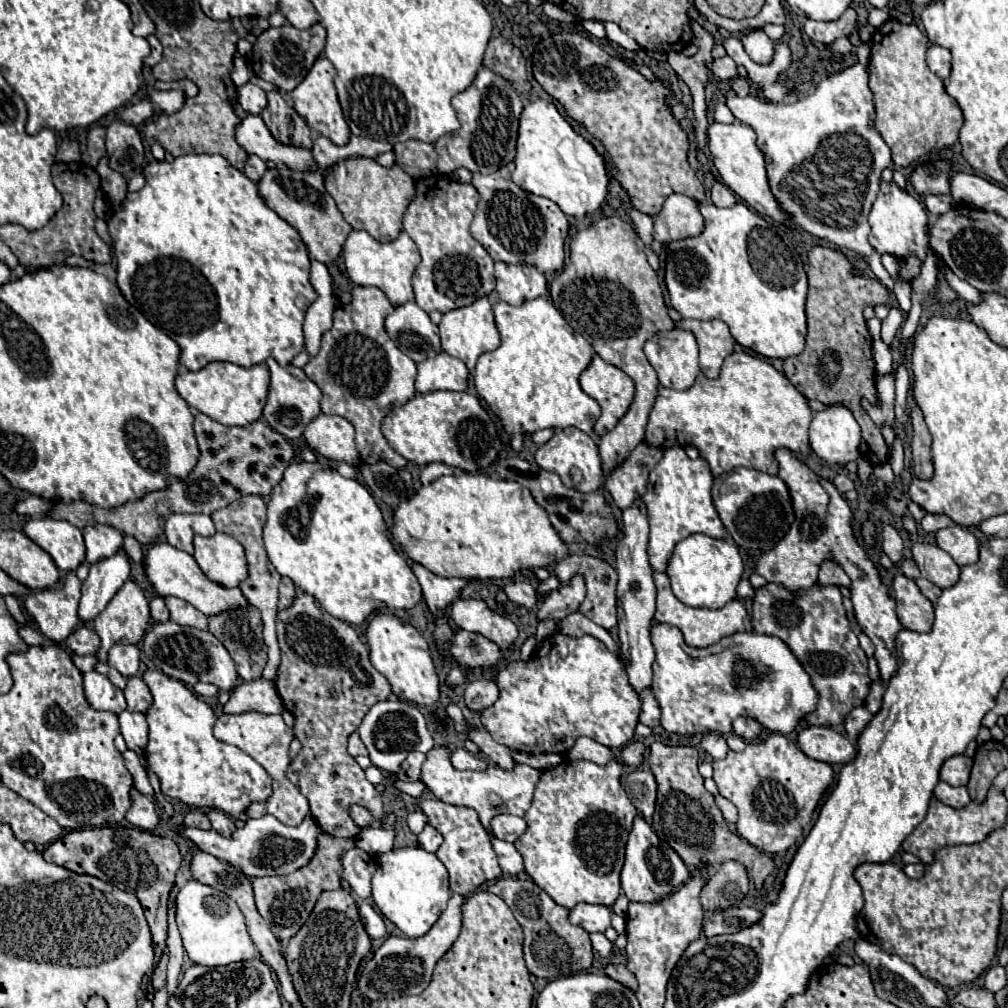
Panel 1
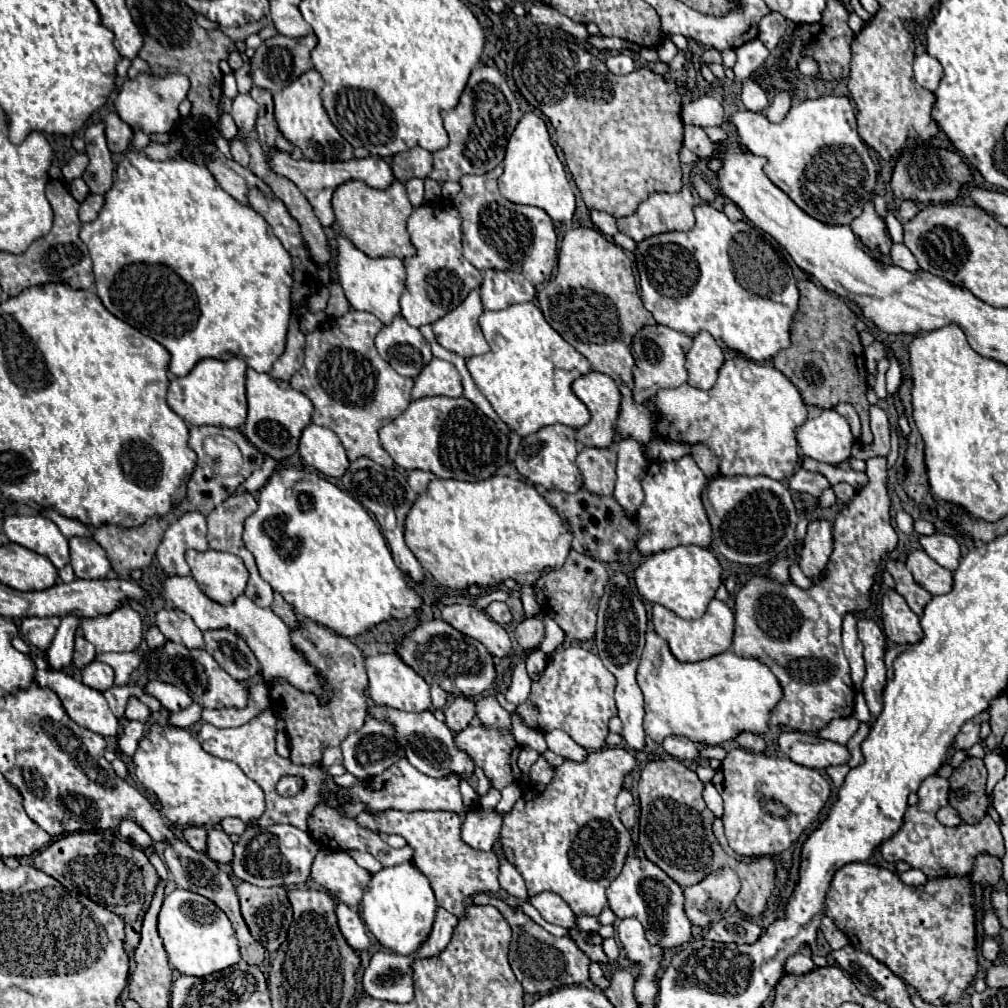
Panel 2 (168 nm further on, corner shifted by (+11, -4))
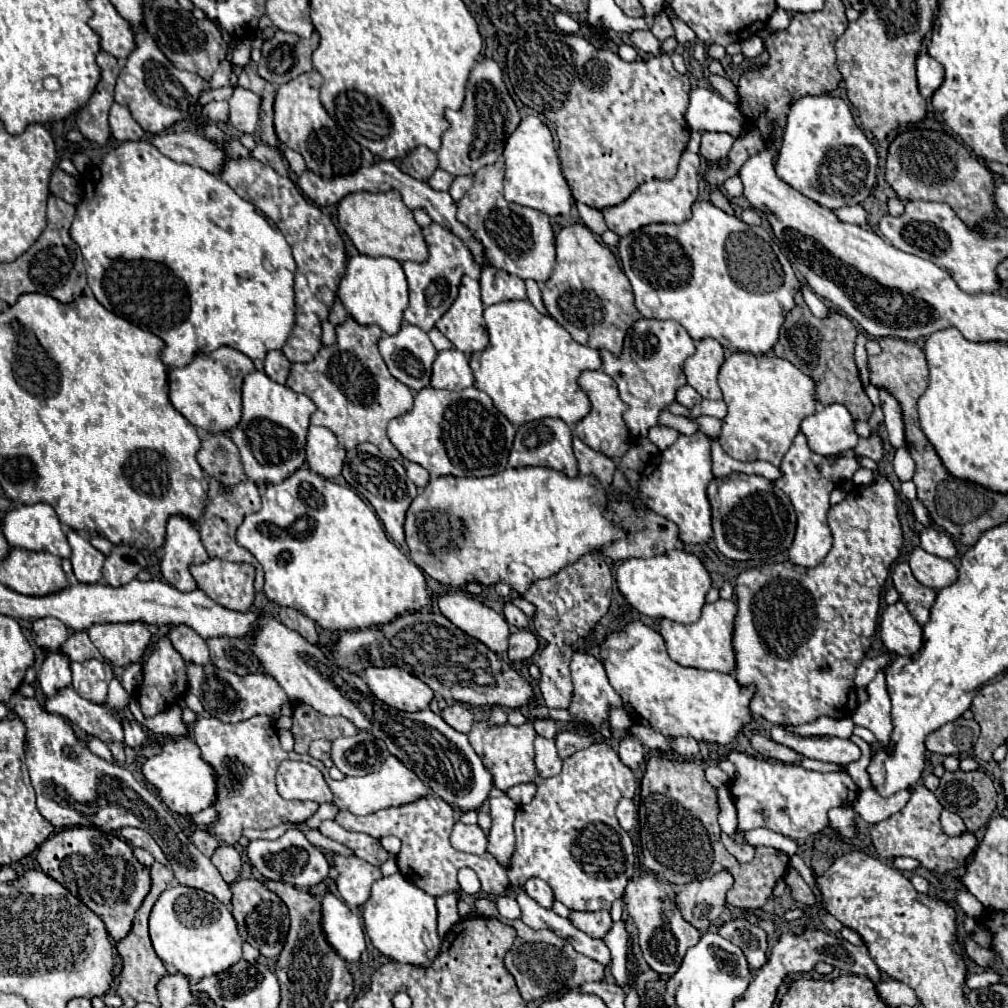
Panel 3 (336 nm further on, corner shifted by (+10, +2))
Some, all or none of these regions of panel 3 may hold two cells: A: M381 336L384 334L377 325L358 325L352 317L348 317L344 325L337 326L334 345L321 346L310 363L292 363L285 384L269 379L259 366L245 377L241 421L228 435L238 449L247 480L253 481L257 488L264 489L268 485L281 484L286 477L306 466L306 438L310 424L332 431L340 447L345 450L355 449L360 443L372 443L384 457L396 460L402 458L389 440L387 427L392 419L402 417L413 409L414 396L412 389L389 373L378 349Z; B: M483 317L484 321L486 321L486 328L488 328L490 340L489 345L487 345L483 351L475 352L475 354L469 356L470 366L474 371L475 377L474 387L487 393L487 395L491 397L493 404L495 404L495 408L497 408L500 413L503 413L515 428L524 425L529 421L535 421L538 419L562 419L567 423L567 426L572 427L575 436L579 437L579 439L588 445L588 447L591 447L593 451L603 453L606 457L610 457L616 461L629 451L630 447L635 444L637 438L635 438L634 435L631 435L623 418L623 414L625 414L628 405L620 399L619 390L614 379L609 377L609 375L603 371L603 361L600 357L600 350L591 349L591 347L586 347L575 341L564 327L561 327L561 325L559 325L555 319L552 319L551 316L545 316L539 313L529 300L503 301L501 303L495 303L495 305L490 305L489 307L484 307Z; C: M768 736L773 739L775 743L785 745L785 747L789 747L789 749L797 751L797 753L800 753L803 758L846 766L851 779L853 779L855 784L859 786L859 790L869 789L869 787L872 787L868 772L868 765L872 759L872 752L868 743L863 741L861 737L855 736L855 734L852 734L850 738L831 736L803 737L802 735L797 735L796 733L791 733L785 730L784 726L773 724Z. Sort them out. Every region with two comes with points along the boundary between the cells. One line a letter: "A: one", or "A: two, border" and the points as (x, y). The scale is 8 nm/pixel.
A: two, border (283, 384), (296, 392), (303, 393), (315, 405), (316, 409), (309, 417), (310, 423)
B: two, border (601, 368), (583, 370), (577, 377), (578, 386), (590, 402), (590, 409), (572, 427)
C: two, border (850, 737), (850, 740), (860, 750), (860, 757), (846, 766)

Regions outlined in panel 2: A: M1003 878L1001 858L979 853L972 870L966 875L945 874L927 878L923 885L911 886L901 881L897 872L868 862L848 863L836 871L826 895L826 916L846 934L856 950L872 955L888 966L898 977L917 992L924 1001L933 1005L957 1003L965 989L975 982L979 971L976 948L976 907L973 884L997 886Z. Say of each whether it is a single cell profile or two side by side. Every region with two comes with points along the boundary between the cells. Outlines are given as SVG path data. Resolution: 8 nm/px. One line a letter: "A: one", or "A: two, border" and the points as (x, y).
A: one

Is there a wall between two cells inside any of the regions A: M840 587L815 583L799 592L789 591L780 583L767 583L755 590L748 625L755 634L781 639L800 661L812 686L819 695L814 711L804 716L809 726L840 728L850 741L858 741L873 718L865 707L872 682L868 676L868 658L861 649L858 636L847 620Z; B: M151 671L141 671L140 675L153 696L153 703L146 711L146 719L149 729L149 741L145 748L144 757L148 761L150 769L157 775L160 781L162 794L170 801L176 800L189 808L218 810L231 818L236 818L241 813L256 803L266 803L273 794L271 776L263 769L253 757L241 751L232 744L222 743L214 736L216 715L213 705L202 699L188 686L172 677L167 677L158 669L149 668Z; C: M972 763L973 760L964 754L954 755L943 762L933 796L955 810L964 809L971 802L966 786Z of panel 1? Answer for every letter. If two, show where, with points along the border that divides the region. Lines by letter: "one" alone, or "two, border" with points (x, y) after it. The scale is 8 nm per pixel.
A: two, border (863, 705), (861, 704), (851, 710), (844, 717), (844, 723)
B: one
C: two, border (939, 780), (953, 786), (965, 786)

